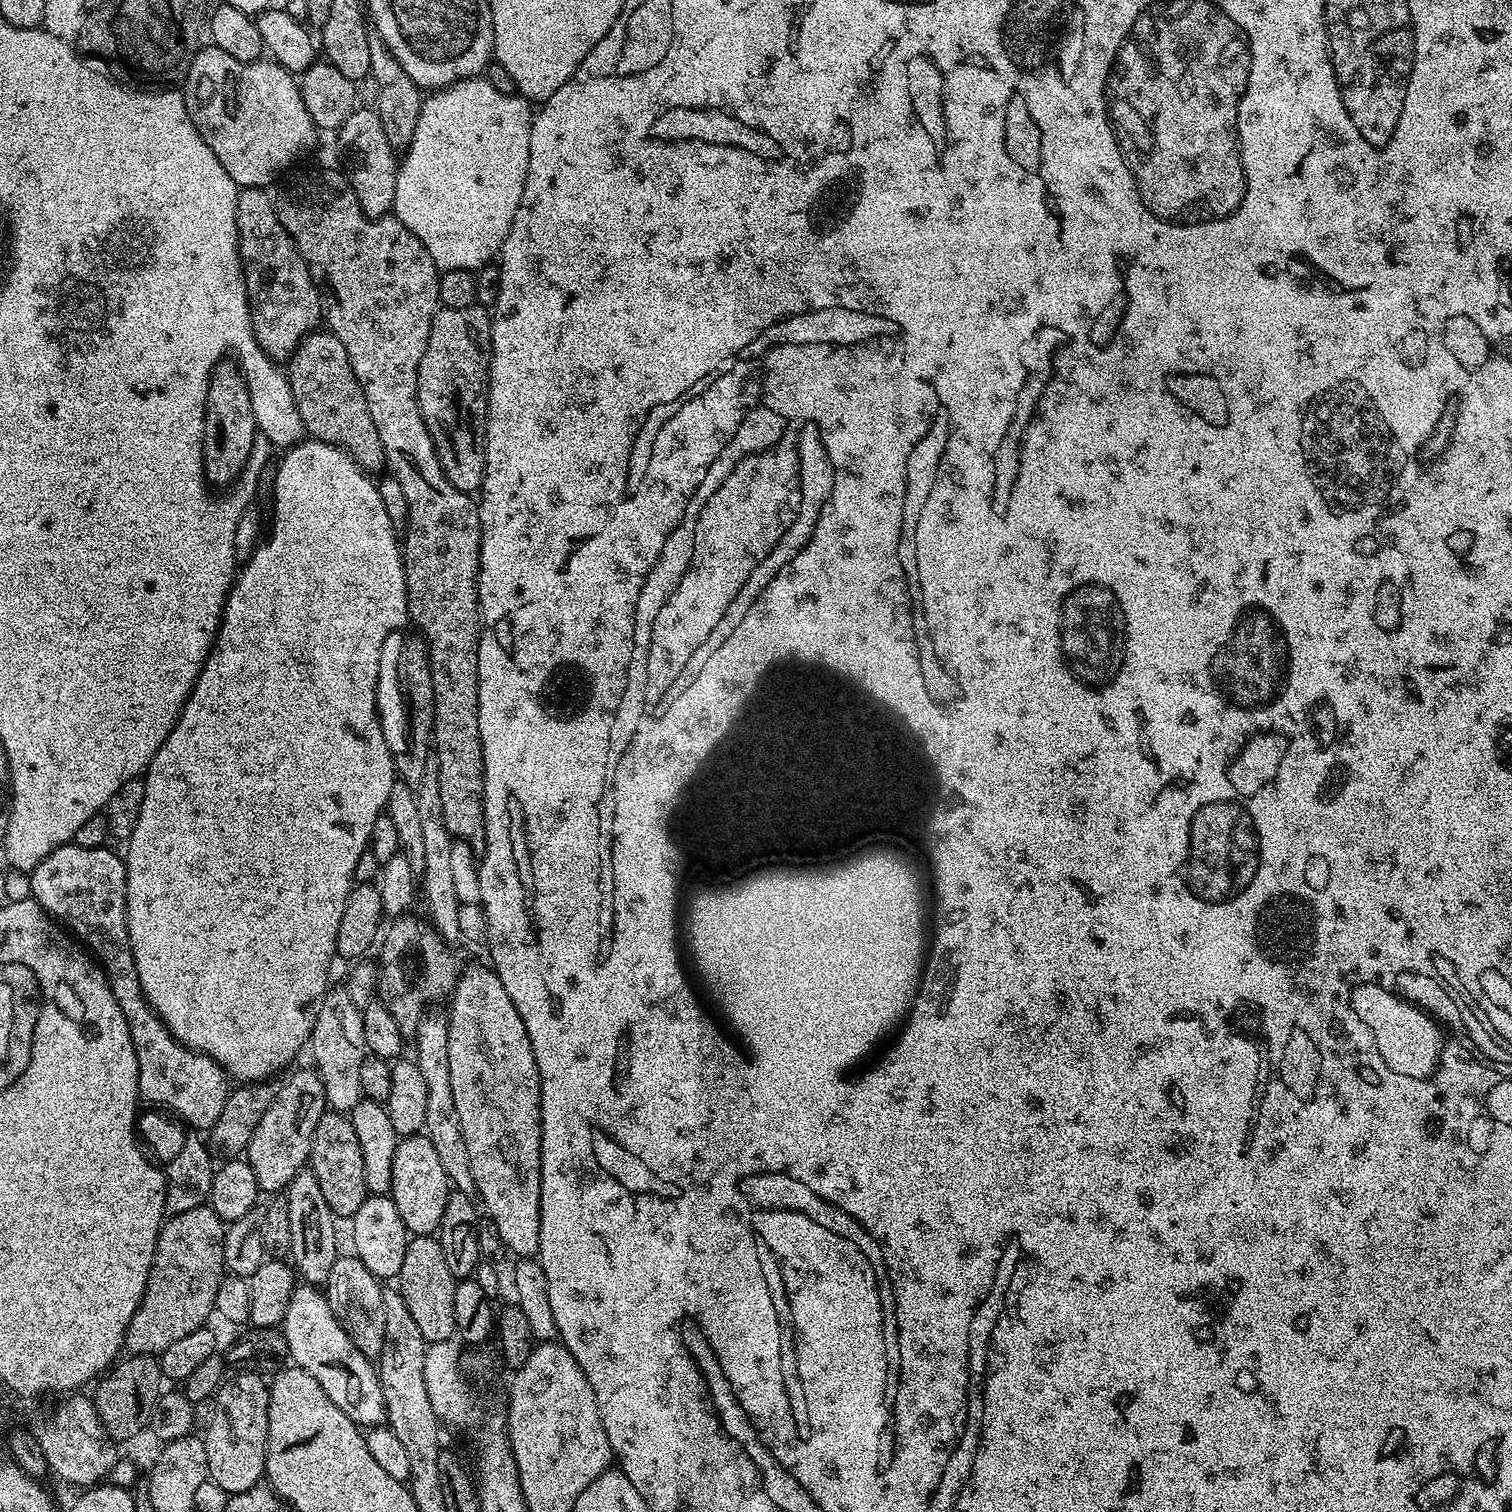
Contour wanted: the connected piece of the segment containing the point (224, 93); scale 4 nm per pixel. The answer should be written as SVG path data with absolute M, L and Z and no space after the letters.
M207 46L201 52L193 51L188 61L188 77L182 85L182 95L190 122L202 134L206 146L214 150L214 158L222 162L226 174L236 183L237 189L269 187L268 183L279 172L287 173L292 163L316 140L318 129L302 102L297 77L282 65L268 58L252 61L251 64L238 58L230 58L222 49Z

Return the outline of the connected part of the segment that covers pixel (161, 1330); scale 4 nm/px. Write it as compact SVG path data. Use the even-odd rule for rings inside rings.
M211 1205L195 1207L186 1210L183 1214L168 1216L165 1224L160 1228L158 1242L155 1244L154 1262L151 1263L150 1274L147 1276L146 1290L143 1300L130 1320L125 1336L125 1347L135 1355L158 1356L168 1346L186 1338L194 1330L203 1327L208 1316L212 1316L218 1286L221 1284L224 1273L224 1230L225 1223L218 1218Z

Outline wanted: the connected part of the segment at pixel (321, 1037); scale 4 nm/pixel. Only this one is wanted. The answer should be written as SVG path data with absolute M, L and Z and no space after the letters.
M329 987L324 993L324 999L320 1001L320 1008L316 1011L314 1030L310 1037L310 1049L312 1048L312 1060L317 1075L320 1076L322 1086L325 1087L325 1098L327 1107L333 1112L351 1113L354 1106L362 1099L362 1082L358 1078L361 1074L359 1068L362 1066L366 1049L364 1046L364 1035L362 1034L362 1009L350 1002L350 994L347 987Z

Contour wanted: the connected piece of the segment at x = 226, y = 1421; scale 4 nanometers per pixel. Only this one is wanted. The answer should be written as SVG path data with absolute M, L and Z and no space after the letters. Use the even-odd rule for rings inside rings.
M240 1370L235 1374L237 1376L229 1375L217 1389L215 1393L215 1417L202 1432L206 1462L208 1463L208 1475L211 1483L216 1483L224 1491L224 1494L245 1492L257 1487L265 1479L264 1463L268 1453L269 1381L258 1372Z

